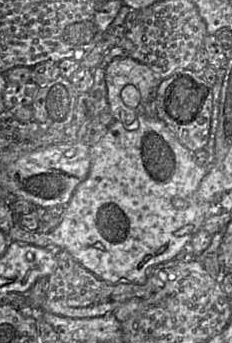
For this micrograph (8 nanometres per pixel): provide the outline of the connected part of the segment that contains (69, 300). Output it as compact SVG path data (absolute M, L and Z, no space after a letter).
M59 250L56 253L56 268L48 277L48 288L41 312L49 312L69 318L89 318L103 316L114 312L127 300L137 297L147 299L157 293L166 283L163 271L165 267L172 267L180 259L175 258L165 263L154 265L148 269L148 276L143 284L119 282L111 284L101 280L91 271L79 264L67 251Z

